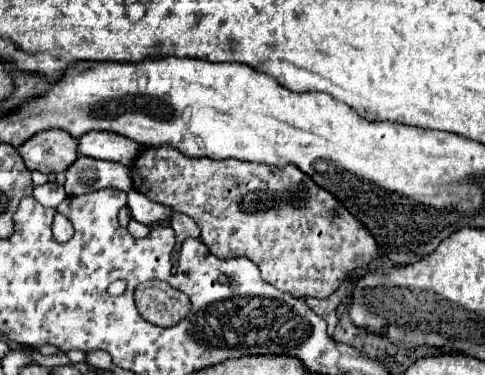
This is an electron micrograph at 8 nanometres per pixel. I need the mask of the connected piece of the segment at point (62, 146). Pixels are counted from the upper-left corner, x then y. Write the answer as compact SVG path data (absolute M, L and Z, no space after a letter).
M59 129L41 131L19 147L19 155L23 157L29 171L67 171L71 161L77 157L77 139Z

